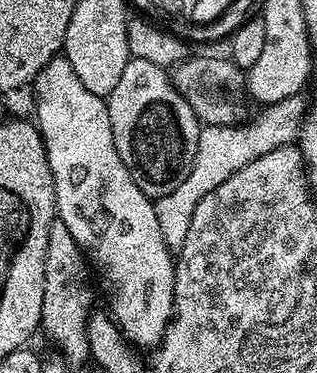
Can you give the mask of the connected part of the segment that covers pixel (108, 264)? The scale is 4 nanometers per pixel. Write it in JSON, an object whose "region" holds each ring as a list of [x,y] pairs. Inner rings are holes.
{"region":[[[64,55],[50,60],[35,75],[32,82],[34,89],[34,113],[38,133],[46,148],[46,158],[54,180],[54,203],[57,220],[72,231],[72,239],[82,248],[82,252],[97,280],[100,289],[106,292],[110,300],[108,312],[114,318],[122,334],[131,346],[139,345],[142,349],[153,350],[161,346],[162,337],[174,315],[174,267],[175,258],[172,250],[164,243],[160,235],[160,223],[156,220],[154,201],[136,187],[116,143],[112,139],[112,119],[108,119],[106,98],[92,95],[84,83],[72,71],[72,63]]]}

